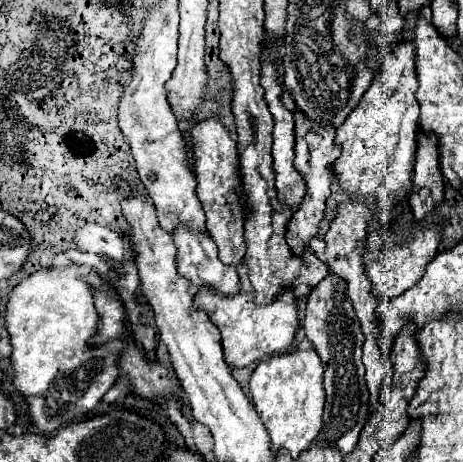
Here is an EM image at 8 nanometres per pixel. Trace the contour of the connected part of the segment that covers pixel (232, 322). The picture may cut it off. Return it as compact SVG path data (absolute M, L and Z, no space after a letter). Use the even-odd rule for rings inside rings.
M238 264L236 270L240 276L240 292L236 296L220 296L210 288L200 288L194 298L196 306L206 310L210 320L220 328L224 358L228 360L228 364L242 368L250 362L260 360L266 354L284 352L292 344L298 326L298 304L294 292L280 292L280 296L276 296L276 300L266 306L254 304L254 292L248 280L246 264Z

